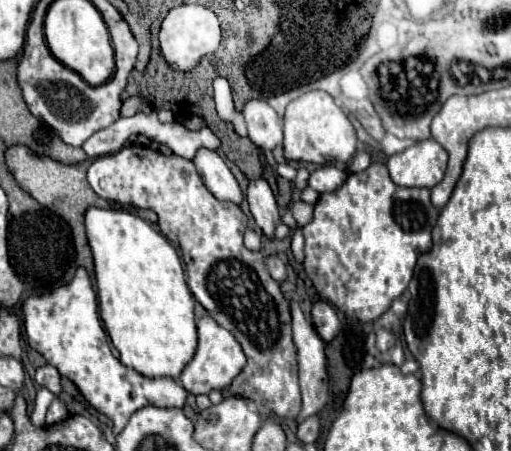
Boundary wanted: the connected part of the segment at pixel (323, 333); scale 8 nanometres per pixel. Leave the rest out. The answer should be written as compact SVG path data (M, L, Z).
M317 301L313 305L311 315L313 315L313 325L315 325L319 337L323 339L323 343L331 343L335 339L335 335L341 331L341 321L339 321L335 309L325 301Z

